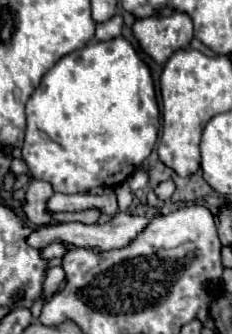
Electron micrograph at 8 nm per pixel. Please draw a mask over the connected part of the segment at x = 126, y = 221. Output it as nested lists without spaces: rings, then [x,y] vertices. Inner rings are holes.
[[[119,213],[115,215],[111,221],[107,221],[105,225],[83,225],[83,223],[59,223],[59,225],[45,225],[37,231],[33,231],[33,235],[27,239],[27,243],[31,247],[47,247],[53,241],[61,241],[61,243],[71,243],[75,247],[101,247],[101,249],[119,249],[119,247],[127,247],[127,243],[131,243],[133,239],[137,239],[143,233],[143,227],[147,227],[149,219],[147,217],[139,217],[139,215],[127,215],[127,213]]]

